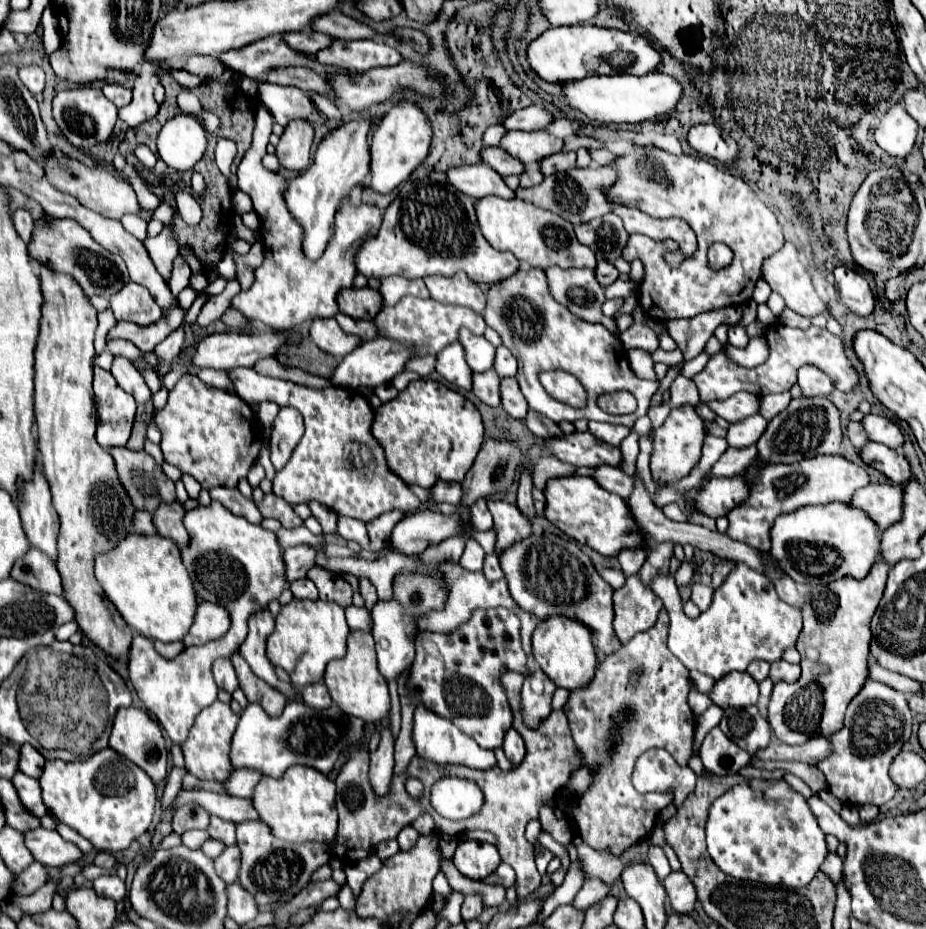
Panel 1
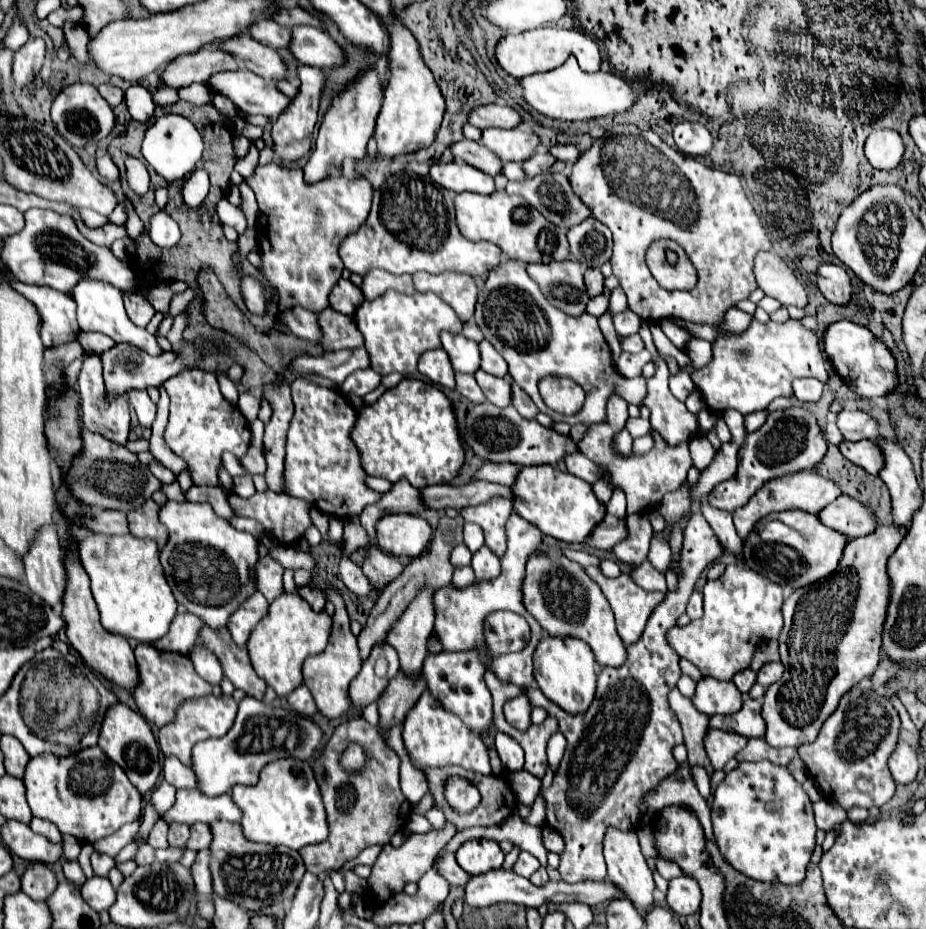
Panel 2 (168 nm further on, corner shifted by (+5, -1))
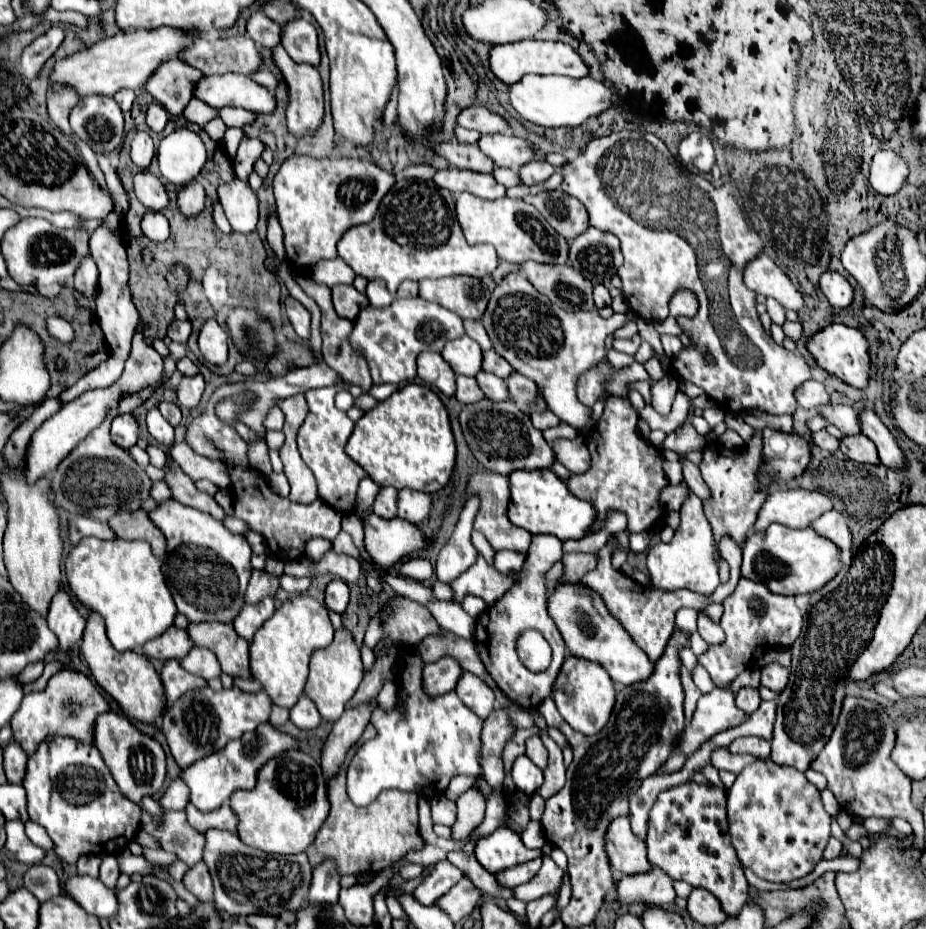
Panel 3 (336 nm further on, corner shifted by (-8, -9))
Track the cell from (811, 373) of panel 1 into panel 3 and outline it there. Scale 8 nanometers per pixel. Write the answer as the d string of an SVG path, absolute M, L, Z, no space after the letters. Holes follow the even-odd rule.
M810 380L810 382L804 382L798 390L796 390L796 398L798 398L798 404L806 410L810 408L818 408L818 406L826 406L830 402L830 396L824 388L822 382L816 382L816 380Z

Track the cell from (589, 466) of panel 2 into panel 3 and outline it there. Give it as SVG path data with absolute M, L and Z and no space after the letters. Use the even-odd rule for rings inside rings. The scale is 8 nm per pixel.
M582 436L574 440L556 440L552 446L556 460L564 464L572 474L584 474L590 470L590 452Z

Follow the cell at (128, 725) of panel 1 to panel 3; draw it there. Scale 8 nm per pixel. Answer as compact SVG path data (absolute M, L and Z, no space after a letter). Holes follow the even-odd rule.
M106 712L96 720L94 730L94 746L100 750L106 766L110 766L114 780L118 780L120 790L132 800L140 802L144 796L154 796L166 778L166 754L162 746L140 732L126 716Z

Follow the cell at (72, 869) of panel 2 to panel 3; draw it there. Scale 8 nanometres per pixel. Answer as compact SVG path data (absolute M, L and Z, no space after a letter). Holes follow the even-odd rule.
M86 854L76 862L76 868L78 868L80 876L98 878L98 866L100 866L100 856L94 856L94 854Z

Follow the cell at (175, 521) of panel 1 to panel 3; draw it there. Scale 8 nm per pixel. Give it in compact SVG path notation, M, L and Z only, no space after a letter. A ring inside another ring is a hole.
M138 510L134 514L116 514L114 518L110 518L110 526L120 538L150 542L154 554L160 560L166 556L166 538L162 530L158 530L158 526L150 520L146 510Z

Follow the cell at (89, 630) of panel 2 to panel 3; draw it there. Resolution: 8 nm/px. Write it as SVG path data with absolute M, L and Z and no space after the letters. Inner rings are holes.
M90 614L90 618L86 620L80 650L90 666L92 676L108 694L114 696L114 700L122 706L122 710L130 718L154 722L162 714L162 706L166 704L166 698L164 698L160 676L156 674L154 666L148 662L144 654L136 654L130 650L126 652L114 650L114 646L110 646L110 640L106 638L106 624L104 618L100 618L100 614Z

